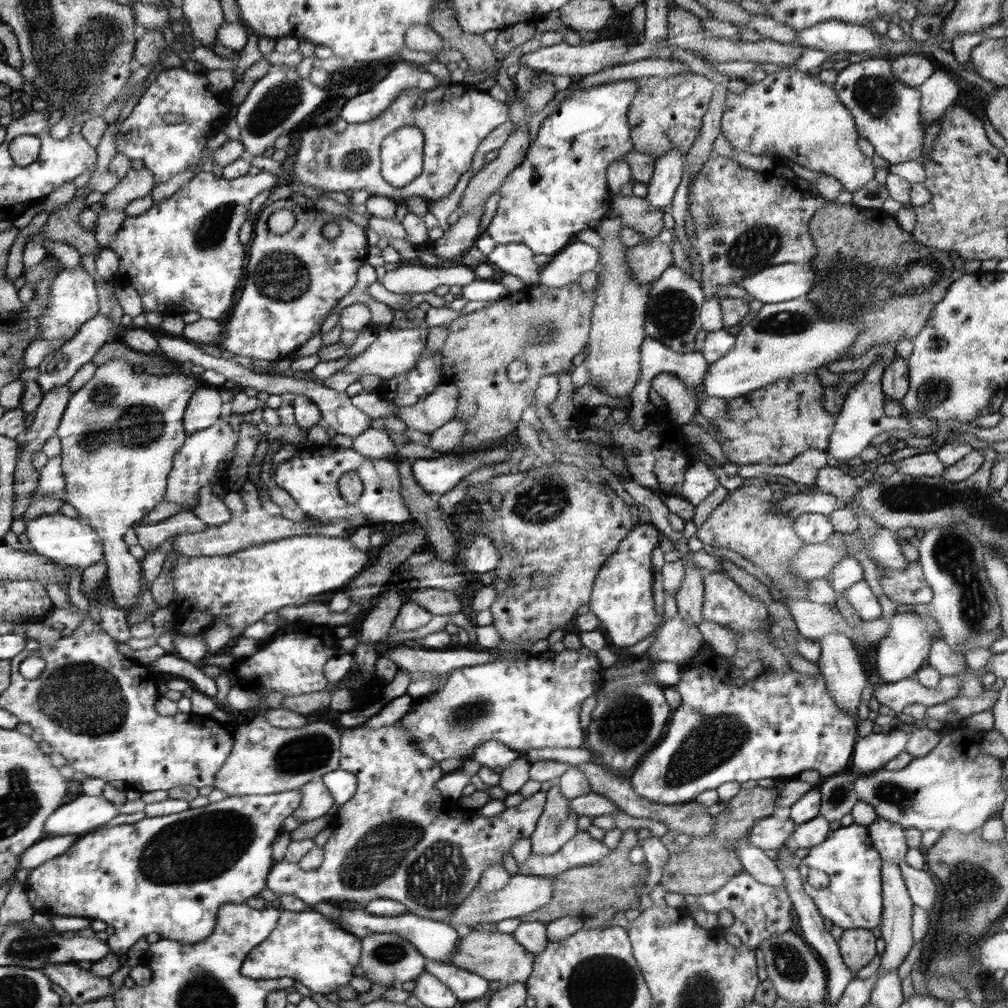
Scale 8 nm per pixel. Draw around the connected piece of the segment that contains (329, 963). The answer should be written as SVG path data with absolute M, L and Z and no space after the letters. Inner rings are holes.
M314 910L280 912L278 927L268 939L264 939L246 958L242 972L254 980L296 980L307 986L309 990L328 994L337 992L339 986L348 986L355 977L354 967L360 964L362 958L361 940L354 934L340 928L328 920L323 913Z

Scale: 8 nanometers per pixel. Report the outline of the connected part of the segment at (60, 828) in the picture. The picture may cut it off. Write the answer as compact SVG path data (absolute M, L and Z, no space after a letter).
M81 795L64 804L45 824L43 838L79 835L90 828L98 829L120 814L120 806L112 804L104 796Z

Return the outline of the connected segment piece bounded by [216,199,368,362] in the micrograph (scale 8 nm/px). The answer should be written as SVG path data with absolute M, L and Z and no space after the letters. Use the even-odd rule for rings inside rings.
M278 200L261 210L254 219L254 235L249 243L247 279L240 292L236 307L224 318L223 335L216 342L222 350L229 350L238 356L247 356L253 360L276 361L286 359L306 341L319 337L320 327L329 313L357 283L357 272L366 258L368 238L364 227L360 227L342 216L332 216L326 212L304 212L294 200ZM288 208L296 216L296 224L284 235L276 235L268 230L268 219L274 210ZM326 223L338 223L340 235L333 240L324 238L322 229Z

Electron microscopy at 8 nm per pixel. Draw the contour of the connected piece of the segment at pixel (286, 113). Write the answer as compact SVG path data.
M273 65L269 71L258 79L250 92L239 105L235 116L240 127L239 140L246 149L247 156L262 156L266 148L273 146L279 136L292 133L298 122L314 112L324 100L324 90L296 72L296 67Z

